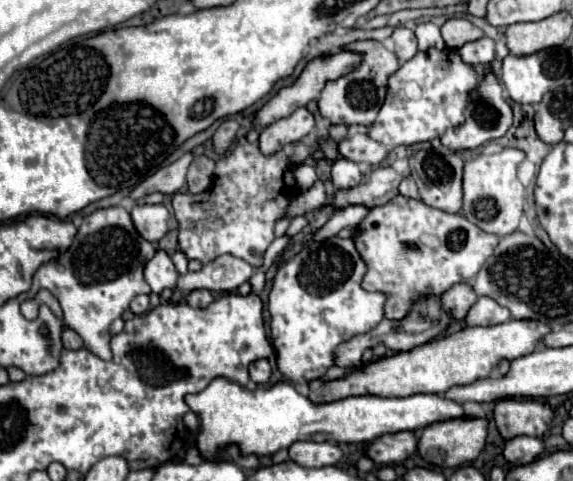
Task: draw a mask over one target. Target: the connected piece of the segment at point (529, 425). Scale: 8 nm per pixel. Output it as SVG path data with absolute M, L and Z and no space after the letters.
M505 398L495 404L495 418L499 432L505 440L515 436L543 436L551 424L553 410L547 404L535 400Z

